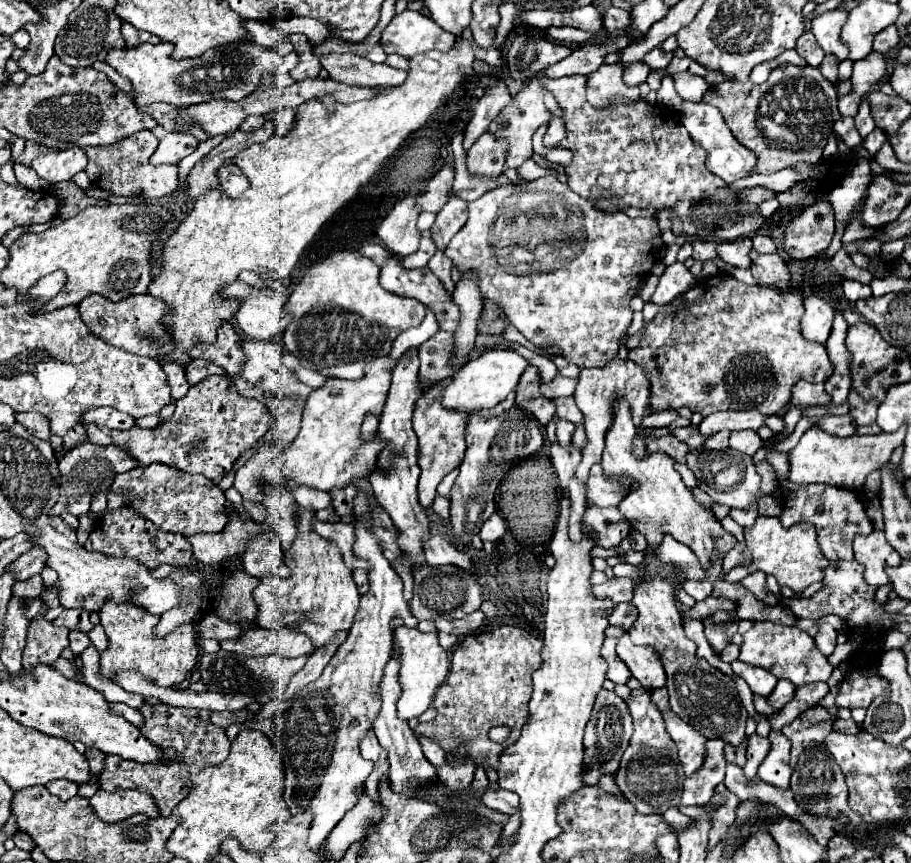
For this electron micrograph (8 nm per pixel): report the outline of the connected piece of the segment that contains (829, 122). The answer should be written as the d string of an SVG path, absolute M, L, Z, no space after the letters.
M785 63L777 67L761 85L751 81L723 81L711 85L703 99L719 107L733 137L757 153L759 167L755 167L755 173L763 175L777 173L797 163L819 163L823 157L823 147L835 135L833 125L841 119L835 85L811 65Z

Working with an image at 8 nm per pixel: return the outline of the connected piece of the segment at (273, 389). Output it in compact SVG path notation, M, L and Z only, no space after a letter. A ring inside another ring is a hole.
M243 341L241 351L247 361L243 363L241 377L259 387L265 393L273 395L291 395L301 393L305 401L311 393L311 387L299 383L295 375L281 363L283 347L275 341Z

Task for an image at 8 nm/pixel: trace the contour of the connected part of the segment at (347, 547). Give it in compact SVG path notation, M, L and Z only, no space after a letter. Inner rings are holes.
M315 521L313 525L317 529L317 533L333 543L337 543L337 547L343 553L345 563L351 569L367 569L369 563L365 559L357 559L353 553L353 543L355 543L355 527L353 523L323 523L323 521Z

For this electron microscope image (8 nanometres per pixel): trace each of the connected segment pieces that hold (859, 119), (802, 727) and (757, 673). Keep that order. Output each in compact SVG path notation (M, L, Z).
M863 97L863 101L861 101L861 109L855 115L855 125L857 125L857 131L859 131L859 135L861 135L863 141L875 129L875 121L871 117L871 105L869 105L867 97Z
M799 715L793 723L783 727L783 735L791 741L791 767L797 765L799 755L805 749L805 743L815 741L821 743L823 737L827 737L833 731L833 721L821 721L821 723L813 723L807 721L803 715Z
M739 659L733 661L731 667L733 667L733 671L735 671L739 677L743 677L743 679L747 681L747 685L751 687L751 691L757 693L757 695L769 697L771 691L775 689L775 685L777 685L777 677L775 677L775 675L769 675L769 671L765 671L765 669L761 669L761 667L747 665L747 663L739 661Z

